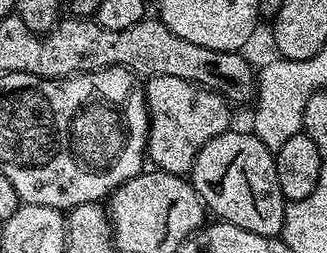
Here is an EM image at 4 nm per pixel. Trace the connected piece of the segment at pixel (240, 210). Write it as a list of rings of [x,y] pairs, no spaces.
[[[235,132],[217,135],[197,151],[197,159],[189,174],[191,186],[218,220],[253,231],[253,235],[279,237],[288,202],[284,201],[277,183],[274,152],[265,147],[254,132]]]

